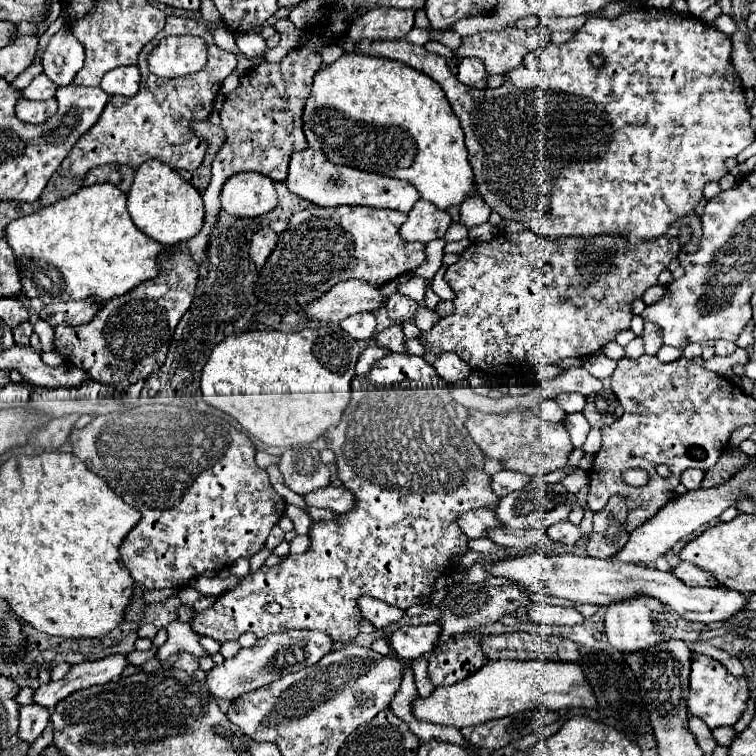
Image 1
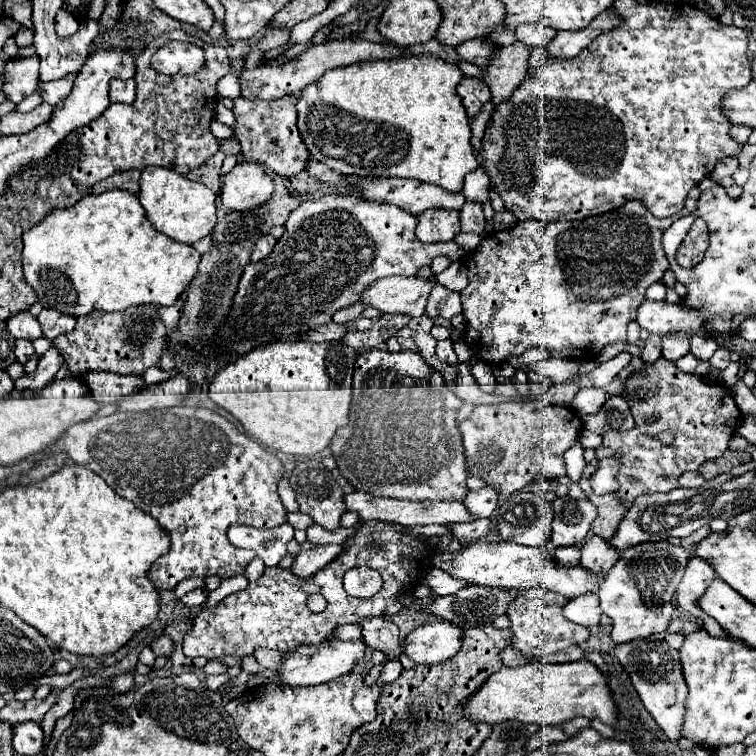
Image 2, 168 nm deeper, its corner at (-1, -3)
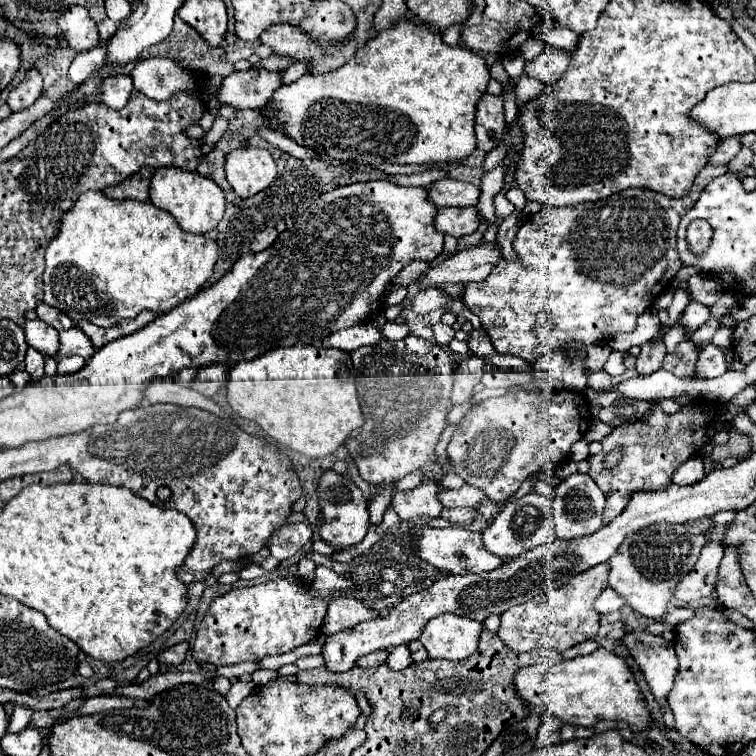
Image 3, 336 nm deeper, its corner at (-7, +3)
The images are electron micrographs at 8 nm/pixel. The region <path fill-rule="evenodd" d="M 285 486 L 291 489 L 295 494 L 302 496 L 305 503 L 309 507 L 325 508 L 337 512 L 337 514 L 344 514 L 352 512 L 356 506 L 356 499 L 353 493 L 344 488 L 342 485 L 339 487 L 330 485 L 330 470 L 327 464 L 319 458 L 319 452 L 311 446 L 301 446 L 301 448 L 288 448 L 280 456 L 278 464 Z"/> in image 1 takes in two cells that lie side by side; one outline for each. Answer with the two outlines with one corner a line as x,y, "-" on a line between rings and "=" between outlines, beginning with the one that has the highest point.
311,446
288,448
278,464
285,486
299,496
330,486
330,470
=
342,485
339,487
326,486
326,488
310,492
303,498
309,507
325,508
337,514
352,512
356,506
353,493

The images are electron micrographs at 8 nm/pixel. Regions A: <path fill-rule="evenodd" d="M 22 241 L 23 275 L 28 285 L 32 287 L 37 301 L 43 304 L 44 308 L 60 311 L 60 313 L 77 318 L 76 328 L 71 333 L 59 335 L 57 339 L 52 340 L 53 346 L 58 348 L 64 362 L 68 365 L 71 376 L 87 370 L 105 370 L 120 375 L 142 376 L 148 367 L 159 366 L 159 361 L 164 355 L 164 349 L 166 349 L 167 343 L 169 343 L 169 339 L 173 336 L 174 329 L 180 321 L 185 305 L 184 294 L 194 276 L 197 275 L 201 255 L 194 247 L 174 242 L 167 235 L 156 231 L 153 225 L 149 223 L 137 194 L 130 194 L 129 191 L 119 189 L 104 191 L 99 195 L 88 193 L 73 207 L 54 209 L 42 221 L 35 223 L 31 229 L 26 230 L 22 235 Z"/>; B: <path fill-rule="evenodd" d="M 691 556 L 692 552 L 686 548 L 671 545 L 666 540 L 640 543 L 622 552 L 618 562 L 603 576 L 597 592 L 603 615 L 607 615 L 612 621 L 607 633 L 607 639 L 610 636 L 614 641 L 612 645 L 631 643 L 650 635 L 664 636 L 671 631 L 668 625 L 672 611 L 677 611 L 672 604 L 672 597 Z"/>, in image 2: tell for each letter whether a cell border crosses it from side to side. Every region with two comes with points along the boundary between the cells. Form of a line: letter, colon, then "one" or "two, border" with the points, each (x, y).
A: two, border (183, 295), (171, 305), (142, 303), (128, 306), (123, 310), (94, 310), (77, 318)
B: one

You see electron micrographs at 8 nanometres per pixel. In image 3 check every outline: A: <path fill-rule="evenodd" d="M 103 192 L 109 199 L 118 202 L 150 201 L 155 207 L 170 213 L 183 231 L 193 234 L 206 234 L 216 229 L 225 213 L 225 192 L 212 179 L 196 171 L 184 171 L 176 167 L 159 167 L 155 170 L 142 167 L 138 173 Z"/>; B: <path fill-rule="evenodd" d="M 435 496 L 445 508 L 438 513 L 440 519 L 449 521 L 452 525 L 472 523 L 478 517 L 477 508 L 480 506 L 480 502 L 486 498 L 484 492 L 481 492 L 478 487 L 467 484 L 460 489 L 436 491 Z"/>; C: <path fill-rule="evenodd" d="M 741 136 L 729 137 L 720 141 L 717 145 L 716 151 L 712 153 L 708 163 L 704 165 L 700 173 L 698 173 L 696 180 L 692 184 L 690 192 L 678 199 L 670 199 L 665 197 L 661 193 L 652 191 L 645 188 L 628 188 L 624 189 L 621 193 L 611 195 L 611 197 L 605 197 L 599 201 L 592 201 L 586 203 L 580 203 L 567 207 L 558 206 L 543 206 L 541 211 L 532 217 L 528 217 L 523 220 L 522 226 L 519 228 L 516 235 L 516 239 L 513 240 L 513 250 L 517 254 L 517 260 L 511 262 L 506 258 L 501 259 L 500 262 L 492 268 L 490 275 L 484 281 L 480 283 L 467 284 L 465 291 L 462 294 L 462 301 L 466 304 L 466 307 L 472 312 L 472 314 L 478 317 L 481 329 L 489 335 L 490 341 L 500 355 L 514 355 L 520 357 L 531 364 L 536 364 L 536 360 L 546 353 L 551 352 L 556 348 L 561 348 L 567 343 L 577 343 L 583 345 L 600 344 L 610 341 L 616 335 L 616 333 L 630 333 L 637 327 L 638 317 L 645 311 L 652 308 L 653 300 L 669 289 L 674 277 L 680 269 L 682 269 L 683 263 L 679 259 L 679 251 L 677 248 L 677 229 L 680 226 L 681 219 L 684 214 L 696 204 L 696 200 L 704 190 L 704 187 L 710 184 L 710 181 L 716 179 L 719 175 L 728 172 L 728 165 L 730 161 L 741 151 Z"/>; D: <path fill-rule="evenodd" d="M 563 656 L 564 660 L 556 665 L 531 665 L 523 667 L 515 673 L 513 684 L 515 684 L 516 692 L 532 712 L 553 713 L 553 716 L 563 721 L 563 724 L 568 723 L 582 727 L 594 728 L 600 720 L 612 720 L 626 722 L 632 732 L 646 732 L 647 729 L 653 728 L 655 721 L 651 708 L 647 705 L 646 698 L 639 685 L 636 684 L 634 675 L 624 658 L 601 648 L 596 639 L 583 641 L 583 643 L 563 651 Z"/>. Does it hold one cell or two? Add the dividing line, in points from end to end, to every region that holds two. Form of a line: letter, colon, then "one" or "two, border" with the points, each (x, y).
A: two, border (154, 170), (150, 179), (149, 200)
B: two, border (445, 508), (450, 506), (474, 506), (476, 508)
C: one
D: two, border (600, 648), (598, 647), (590, 653), (564, 660)

